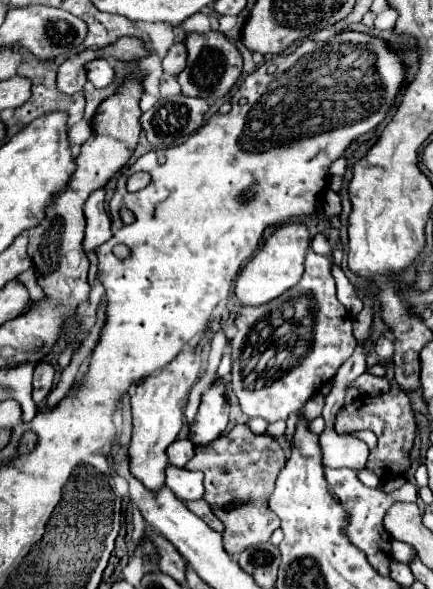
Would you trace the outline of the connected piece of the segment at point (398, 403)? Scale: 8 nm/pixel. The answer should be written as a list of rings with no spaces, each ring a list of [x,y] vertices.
[[[390,389],[390,393],[378,397],[370,395],[356,397],[352,405],[338,413],[334,427],[338,433],[370,429],[378,437],[378,445],[372,449],[370,461],[366,463],[366,467],[372,469],[376,475],[402,475],[410,469],[410,449],[416,437],[416,419],[410,409],[408,395],[402,389]]]

